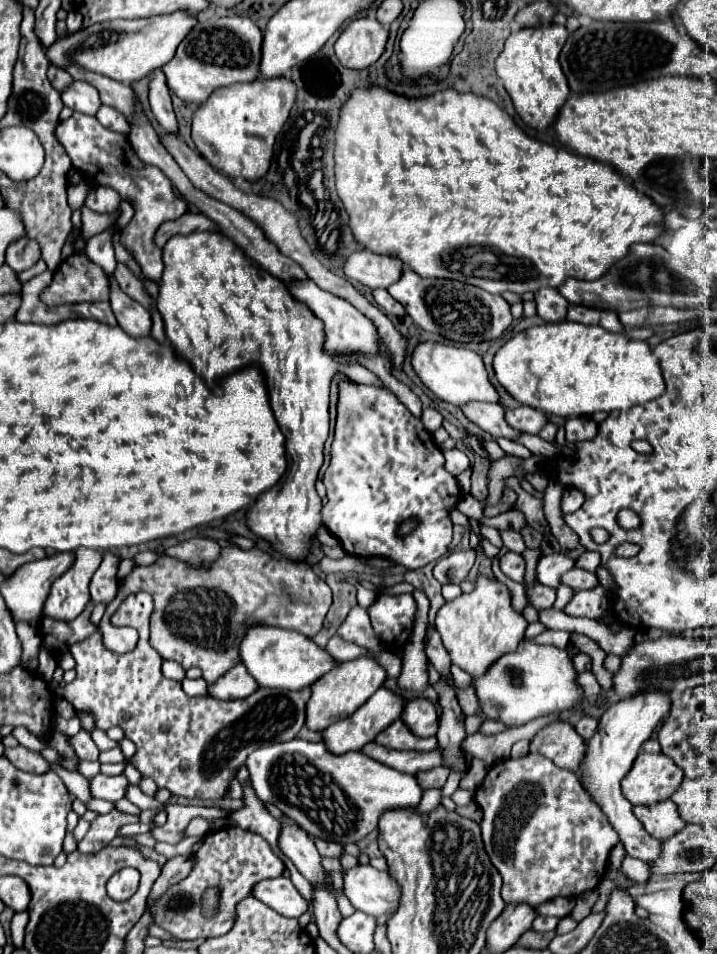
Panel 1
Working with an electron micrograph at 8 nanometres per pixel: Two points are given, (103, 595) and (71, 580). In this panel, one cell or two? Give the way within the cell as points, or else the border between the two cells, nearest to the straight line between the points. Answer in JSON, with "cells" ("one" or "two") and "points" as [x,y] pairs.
{"cells":"two","points":[[90,603],[90,583],[93,579],[93,574],[95,574],[97,568],[99,568],[101,562],[103,561],[102,553]]}

